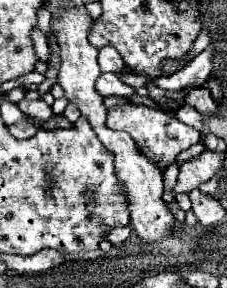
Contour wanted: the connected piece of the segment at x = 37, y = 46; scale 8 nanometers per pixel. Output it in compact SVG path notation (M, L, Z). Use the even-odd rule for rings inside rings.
M35 27L31 31L31 38L34 43L34 49L41 61L47 62L49 58L49 48L45 35L40 31L38 27Z

